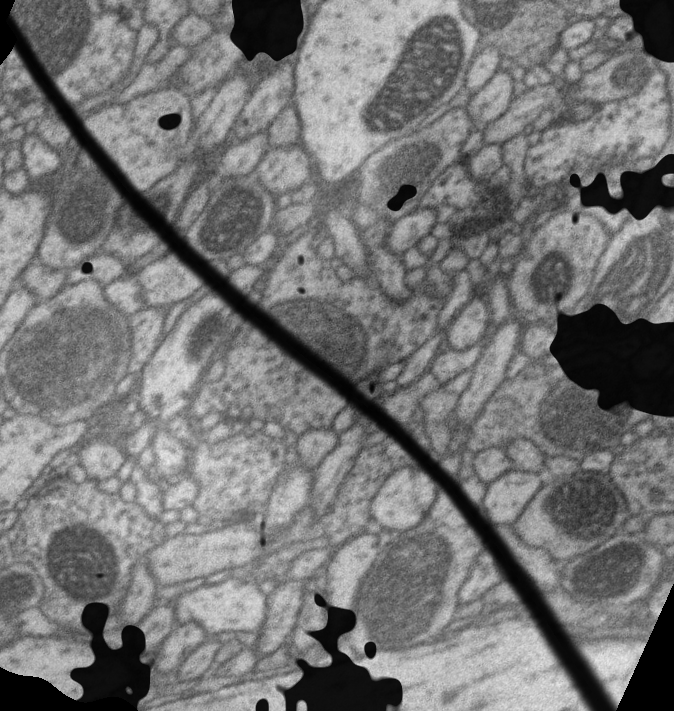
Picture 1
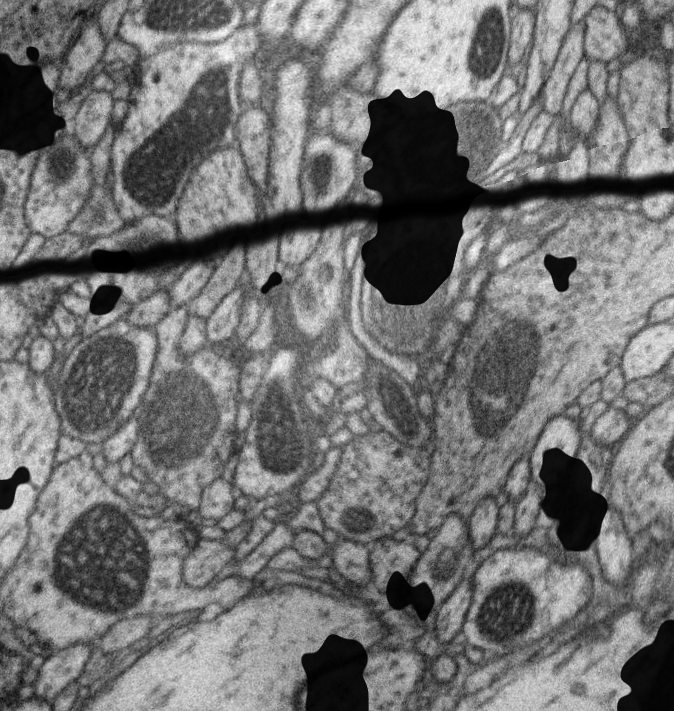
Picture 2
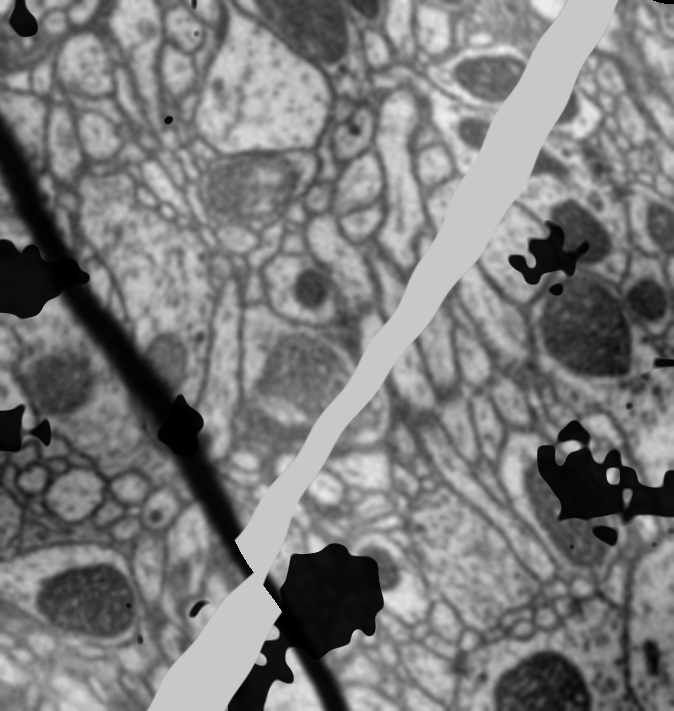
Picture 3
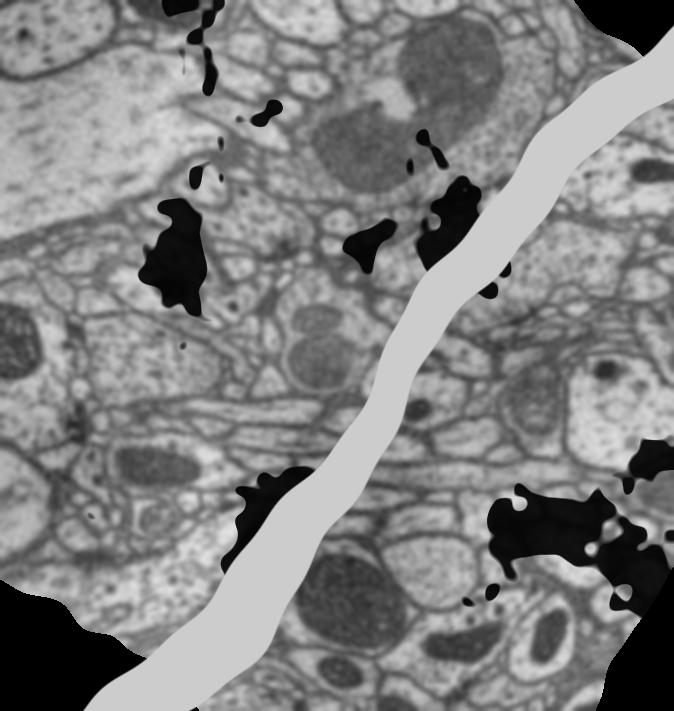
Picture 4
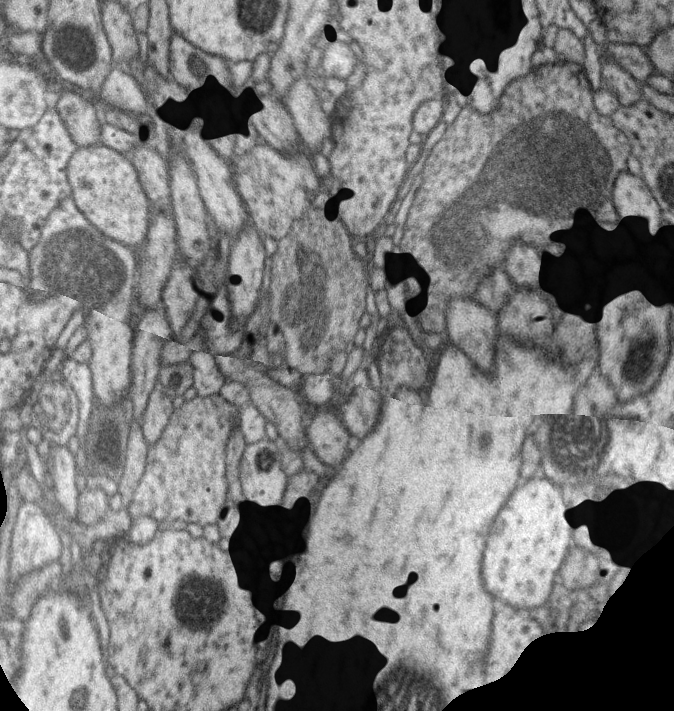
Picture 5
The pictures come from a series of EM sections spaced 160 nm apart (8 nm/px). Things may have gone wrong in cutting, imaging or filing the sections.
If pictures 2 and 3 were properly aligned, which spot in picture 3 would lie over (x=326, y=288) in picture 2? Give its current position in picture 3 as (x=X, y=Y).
(x=273, y=353)

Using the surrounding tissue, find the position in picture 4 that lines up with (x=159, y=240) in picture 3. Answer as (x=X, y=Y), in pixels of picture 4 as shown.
(x=526, y=295)

